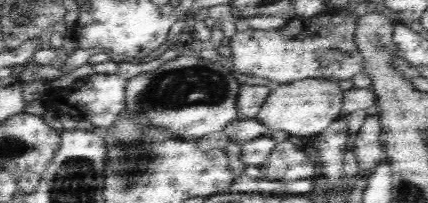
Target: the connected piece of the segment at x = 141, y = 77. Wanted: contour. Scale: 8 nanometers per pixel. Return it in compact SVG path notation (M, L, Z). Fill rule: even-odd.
M198 49L180 53L156 69L126 79L124 104L119 116L124 120L146 116L156 132L180 136L184 141L196 141L209 133L222 131L228 123L236 120L239 86L228 66L204 60Z

